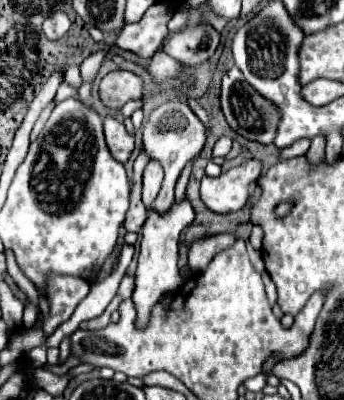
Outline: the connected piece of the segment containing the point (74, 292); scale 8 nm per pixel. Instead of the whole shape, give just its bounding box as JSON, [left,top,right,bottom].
[40,273,90,339]

